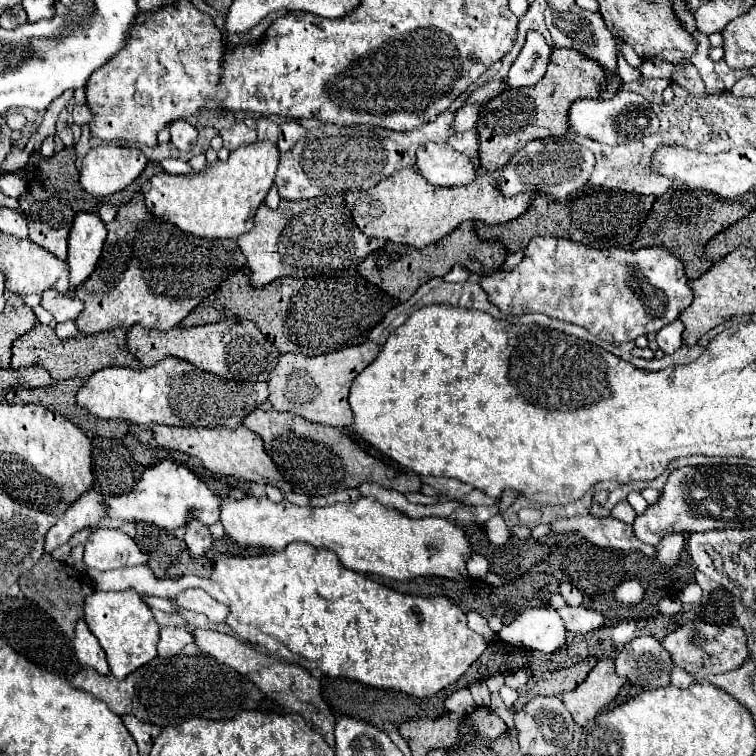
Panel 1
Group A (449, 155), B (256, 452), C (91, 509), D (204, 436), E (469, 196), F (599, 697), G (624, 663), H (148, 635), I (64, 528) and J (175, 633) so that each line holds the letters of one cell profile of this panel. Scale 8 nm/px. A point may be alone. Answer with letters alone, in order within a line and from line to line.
A
B D
C I
E
F
G
H
J

